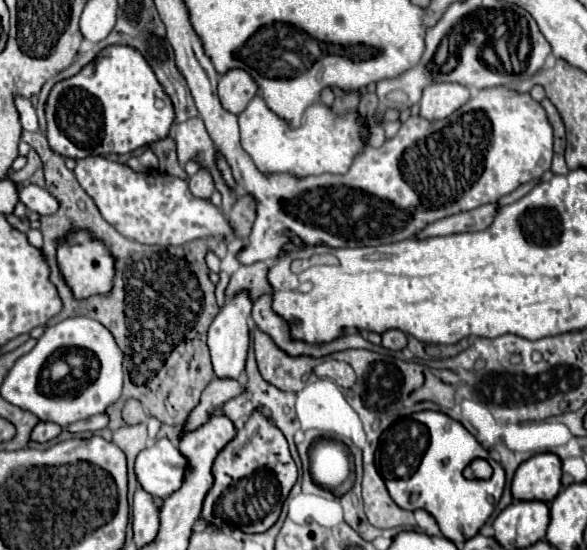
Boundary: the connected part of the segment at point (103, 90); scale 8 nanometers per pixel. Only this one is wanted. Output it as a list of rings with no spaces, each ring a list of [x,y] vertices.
[[[108,46],[104,48],[88,66],[84,66],[76,76],[58,82],[46,102],[46,122],[48,122],[48,142],[54,152],[68,158],[104,156],[104,154],[128,154],[158,142],[170,134],[174,122],[174,108],[168,94],[156,80],[150,64],[130,46]]]

